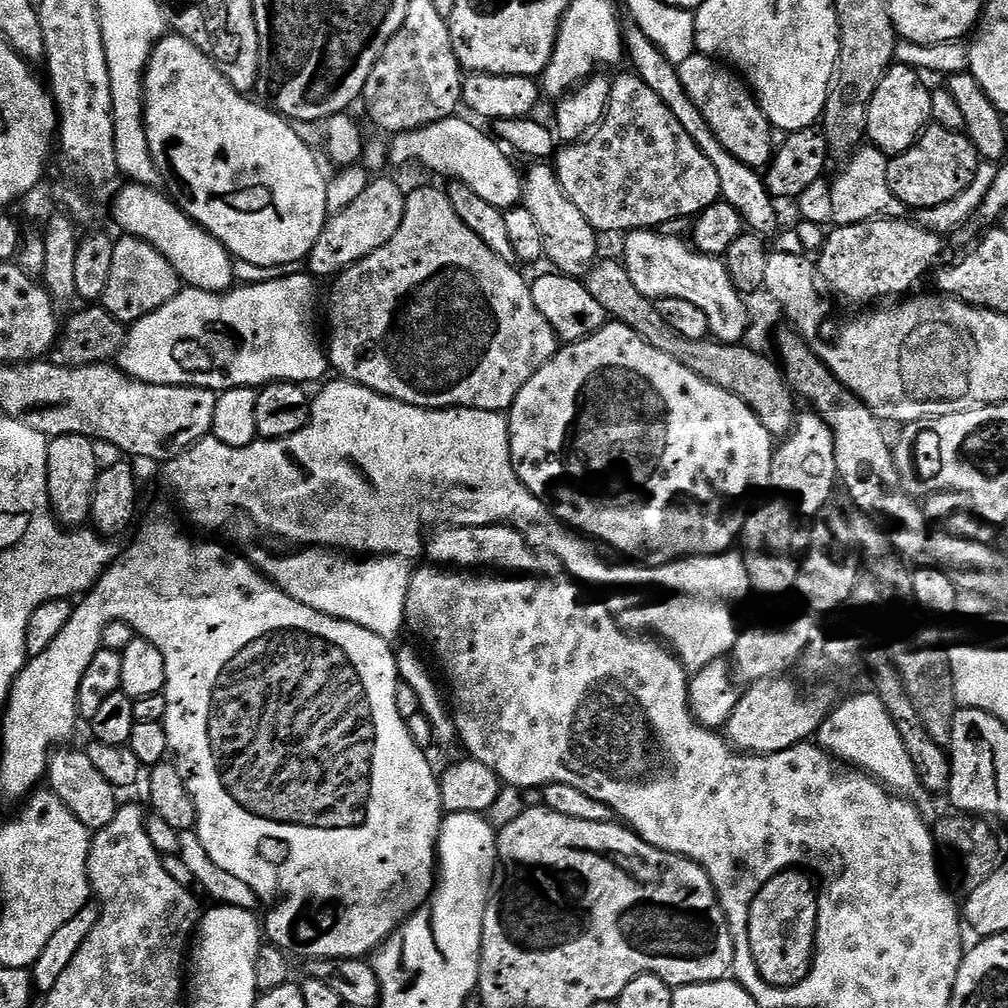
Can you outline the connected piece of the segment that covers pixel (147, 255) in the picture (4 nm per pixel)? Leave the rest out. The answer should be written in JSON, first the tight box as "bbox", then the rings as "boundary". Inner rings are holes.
{"bbox":[102,235,182,326],"boundary":[[[121,235],[114,244],[110,276],[102,297],[102,307],[125,326],[141,320],[146,314],[166,306],[182,291],[182,281],[174,266],[150,242],[136,236]]]}

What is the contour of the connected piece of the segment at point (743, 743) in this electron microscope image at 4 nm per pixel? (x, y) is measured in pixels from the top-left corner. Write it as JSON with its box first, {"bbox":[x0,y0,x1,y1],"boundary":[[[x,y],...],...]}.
{"bbox":[726,678,830,756],"boundary":[[[788,678],[759,680],[749,688],[734,706],[726,725],[728,743],[745,754],[769,756],[811,741],[830,713],[830,704],[816,696],[803,696]]]}

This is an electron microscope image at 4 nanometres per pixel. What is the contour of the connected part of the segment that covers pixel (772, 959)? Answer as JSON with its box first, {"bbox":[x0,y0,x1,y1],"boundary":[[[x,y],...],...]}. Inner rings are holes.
{"bbox":[748,869,819,988],"boundary":[[[788,869],[780,872],[766,884],[755,896],[750,912],[748,933],[750,934],[750,948],[758,966],[759,976],[775,988],[790,988],[808,976],[811,969],[812,957],[815,955],[817,914],[819,912],[819,895],[811,884],[811,877],[800,870]]]}

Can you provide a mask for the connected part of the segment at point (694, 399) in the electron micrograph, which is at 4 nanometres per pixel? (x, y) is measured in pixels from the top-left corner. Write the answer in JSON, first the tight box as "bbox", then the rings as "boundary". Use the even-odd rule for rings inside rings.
{"bbox":[507,322,774,566],"boundary":[[[605,322],[597,332],[586,339],[565,343],[550,358],[550,362],[537,368],[536,373],[526,382],[526,386],[522,386],[507,417],[512,465],[521,482],[537,498],[544,501],[563,524],[601,545],[609,544],[614,551],[624,555],[621,557],[632,562],[659,566],[685,558],[719,557],[720,553],[729,551],[735,545],[732,544],[735,540],[737,543],[742,532],[742,516],[736,512],[728,512],[728,504],[724,500],[740,500],[755,488],[768,488],[774,437],[766,430],[766,426],[762,426],[750,406],[746,406],[742,398],[730,394],[725,388],[703,380],[701,376],[694,374],[694,370],[682,366],[682,362],[670,358],[670,354],[660,348],[650,346],[650,342],[630,330],[630,326],[619,322]]]}

